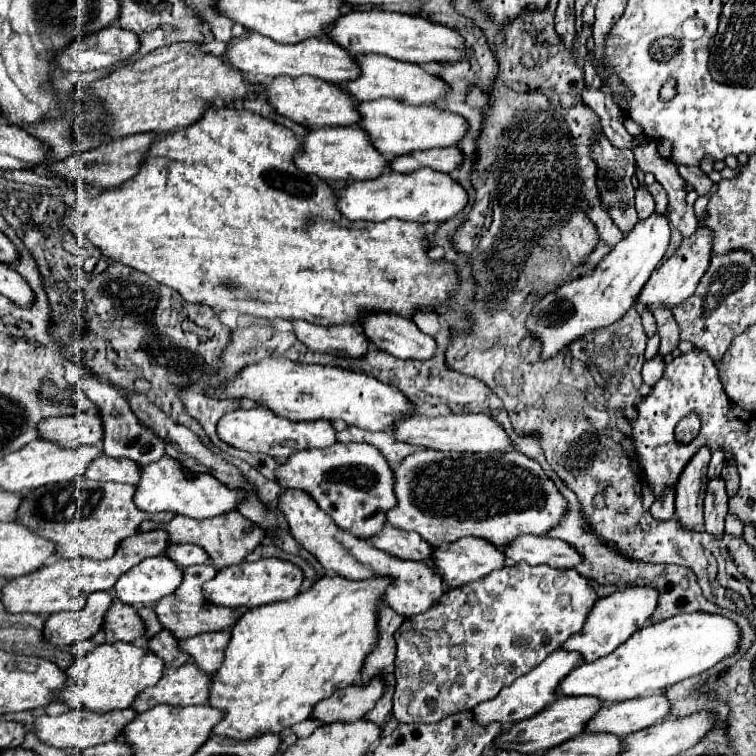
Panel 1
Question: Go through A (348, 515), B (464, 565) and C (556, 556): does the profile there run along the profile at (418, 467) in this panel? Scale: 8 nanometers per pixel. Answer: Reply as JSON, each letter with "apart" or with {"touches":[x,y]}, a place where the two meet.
{"A":{"touches":[394,494]},"B":{"touches":[473,537]},"C":{"touches":[522,535]}}

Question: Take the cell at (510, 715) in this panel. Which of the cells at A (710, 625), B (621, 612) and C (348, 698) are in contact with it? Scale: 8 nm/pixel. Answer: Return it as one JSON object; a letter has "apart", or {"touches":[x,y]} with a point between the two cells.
{"A":{"touches":[565,676]},"B":{"touches":[573,651]},"C":"apart"}

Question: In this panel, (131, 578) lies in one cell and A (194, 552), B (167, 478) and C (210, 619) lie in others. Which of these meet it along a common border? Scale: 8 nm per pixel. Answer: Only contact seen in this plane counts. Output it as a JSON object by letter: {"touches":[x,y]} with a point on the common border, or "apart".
{"A":{"touches":[174,561]},"B":"apart","C":{"touches":[172,591]}}

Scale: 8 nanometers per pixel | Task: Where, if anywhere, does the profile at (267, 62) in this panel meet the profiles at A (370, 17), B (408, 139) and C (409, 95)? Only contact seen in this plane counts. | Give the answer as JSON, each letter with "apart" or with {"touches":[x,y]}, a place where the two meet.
{"A":{"touches":[339,45]},"B":"apart","C":{"touches":[358,72]}}

